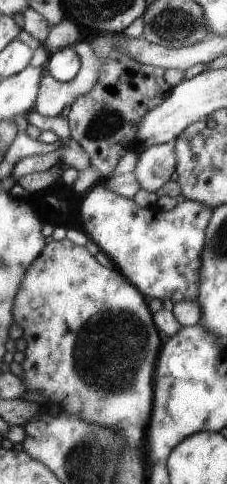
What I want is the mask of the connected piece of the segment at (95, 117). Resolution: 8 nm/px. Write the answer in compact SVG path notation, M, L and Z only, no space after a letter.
M98 35L91 45L97 55L105 61L104 73L100 75L100 81L93 87L93 91L83 95L71 105L71 111L67 118L71 129L70 137L81 145L81 148L89 155L90 165L95 167L101 173L101 177L105 179L111 176L111 171L115 169L119 159L127 151L136 150L139 145L135 139L137 123L140 123L141 119L153 110L153 107L161 106L161 103L169 98L173 88L164 79L165 70L163 68L137 63L127 53L121 53L120 48L111 41L111 37L108 35Z

